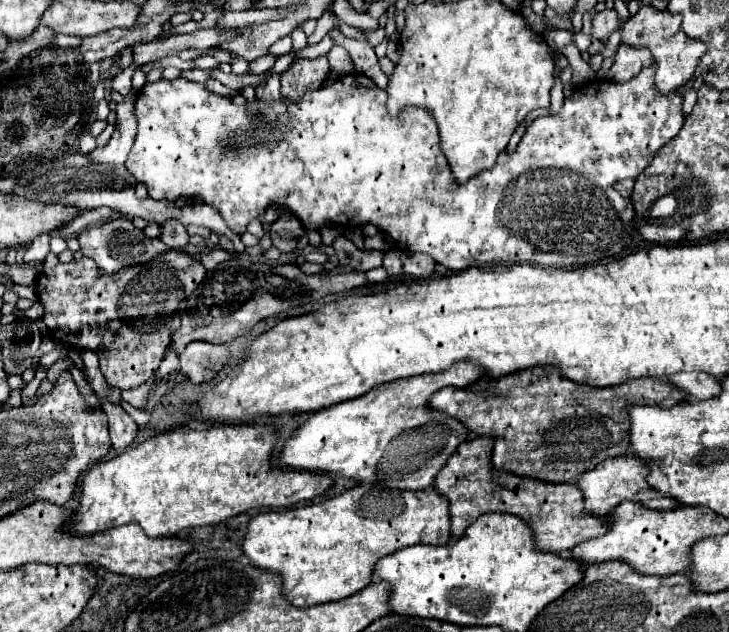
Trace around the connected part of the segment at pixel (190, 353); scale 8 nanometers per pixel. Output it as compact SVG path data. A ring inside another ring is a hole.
M190 342L180 352L180 372L194 384L200 386L212 380L230 360L226 344Z

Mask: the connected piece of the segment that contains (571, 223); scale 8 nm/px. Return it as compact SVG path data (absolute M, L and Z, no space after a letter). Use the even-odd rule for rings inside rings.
M654 64L644 68L638 76L634 76L630 82L624 82L624 84L610 82L610 80L590 82L590 84L576 88L574 94L564 100L564 106L558 114L554 114L554 116L550 114L550 116L542 116L542 118L534 120L528 126L528 130L526 130L522 142L518 144L516 152L512 152L512 154L502 152L492 170L482 170L476 176L472 176L468 182L460 184L452 176L448 160L446 160L444 154L442 154L442 162L440 162L438 124L434 124L434 116L430 116L430 112L426 112L426 108L402 108L402 112L392 118L388 114L388 108L386 108L386 90L380 90L364 74L352 72L352 74L342 76L340 80L336 80L330 86L309 90L294 107L294 112L292 112L292 108L286 102L266 104L266 102L256 100L252 104L246 104L246 108L242 108L242 106L236 106L230 98L208 92L204 88L204 84L190 82L190 80L184 80L184 78L178 78L178 80L164 80L162 78L158 82L146 82L144 88L138 92L138 100L136 100L138 136L136 136L136 142L132 146L130 156L126 160L126 168L128 168L128 172L134 174L134 178L138 182L146 184L148 196L152 200L174 202L182 196L202 198L208 206L216 208L222 214L222 218L226 220L226 224L238 234L244 234L246 224L252 218L256 218L260 212L264 212L270 204L278 204L278 206L292 210L308 230L316 230L324 222L336 222L340 226L360 226L360 224L374 224L378 228L382 226L382 232L386 232L392 240L396 240L396 244L402 250L424 252L424 254L432 256L434 262L444 264L448 270L454 270L454 272L464 270L464 268L478 264L478 262L514 262L514 264L528 262L528 264L540 264L540 266L554 266L556 264L556 266L566 268L566 266L590 264L590 262L598 262L598 260L604 260L604 258L612 258L612 256L618 256L622 250L628 248L628 244L632 242L632 234L634 234L634 206L632 206L632 200L630 200L634 180L650 164L650 158L656 156L656 152L662 148L662 144L666 144L672 136L678 134L678 130L682 128L684 118L686 118L684 112L682 112L682 94L678 90L674 90L666 96L658 92L658 88L654 84ZM260 108L286 108L286 112L270 120L270 118L262 116ZM280 120L286 124L284 128L290 128L290 130L280 132L280 140L264 138L264 134L272 126L276 126L276 124L282 126Z

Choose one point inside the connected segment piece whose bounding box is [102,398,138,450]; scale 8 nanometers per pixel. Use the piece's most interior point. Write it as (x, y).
(123, 429)

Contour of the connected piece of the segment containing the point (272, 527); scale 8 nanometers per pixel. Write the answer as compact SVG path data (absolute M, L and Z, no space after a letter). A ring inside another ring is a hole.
M360 484L342 496L292 508L288 512L264 512L258 514L242 540L244 554L258 568L266 568L282 574L284 596L294 606L306 608L324 602L334 602L360 592L374 580L374 566L380 558L416 544L448 544L450 542L450 512L446 496L426 488L422 492L398 492L398 490L378 490Z

